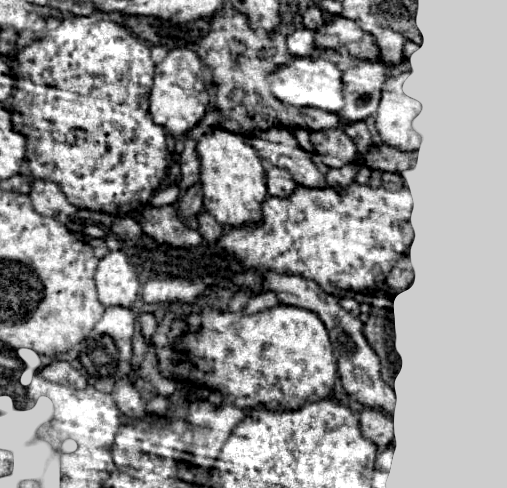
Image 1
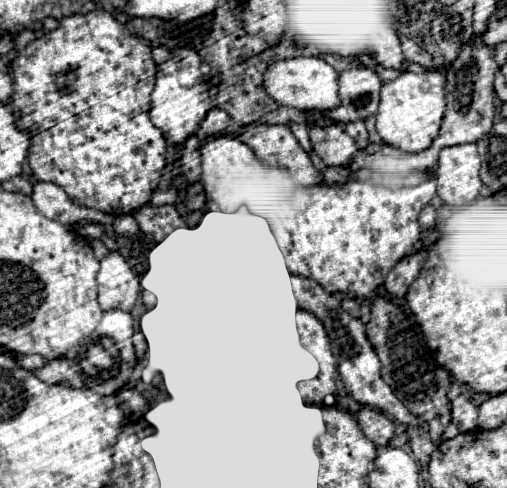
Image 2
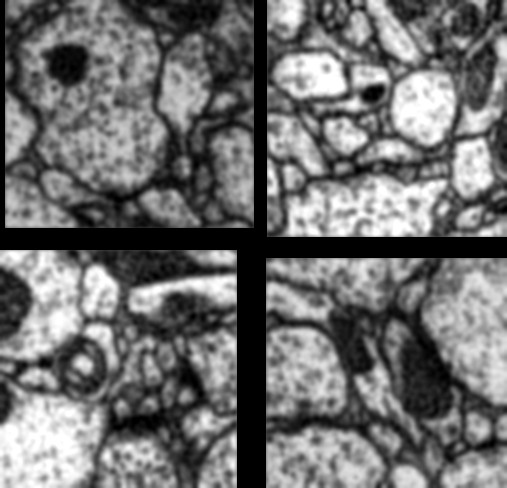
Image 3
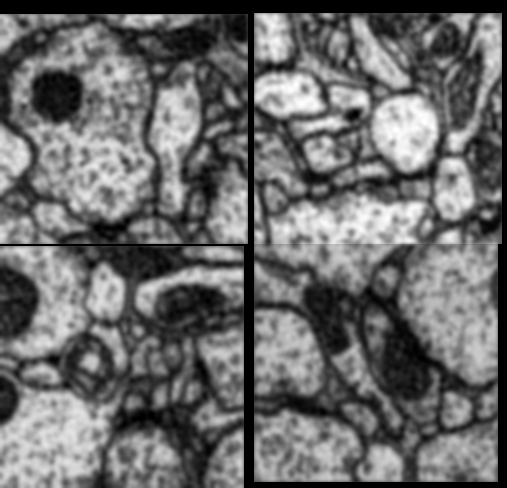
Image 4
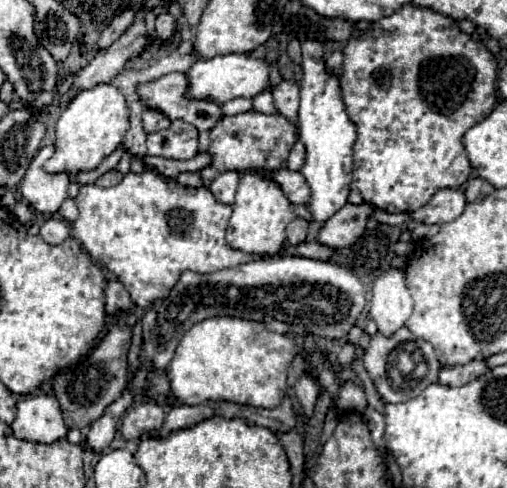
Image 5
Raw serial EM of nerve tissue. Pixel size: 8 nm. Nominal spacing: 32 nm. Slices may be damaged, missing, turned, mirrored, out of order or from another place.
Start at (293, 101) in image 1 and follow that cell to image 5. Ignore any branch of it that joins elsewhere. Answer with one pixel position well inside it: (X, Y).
(226, 76)

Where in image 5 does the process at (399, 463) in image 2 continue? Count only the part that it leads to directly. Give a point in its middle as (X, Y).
(117, 474)

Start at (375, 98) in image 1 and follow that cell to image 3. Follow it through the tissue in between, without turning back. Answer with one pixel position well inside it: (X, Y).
(370, 87)

